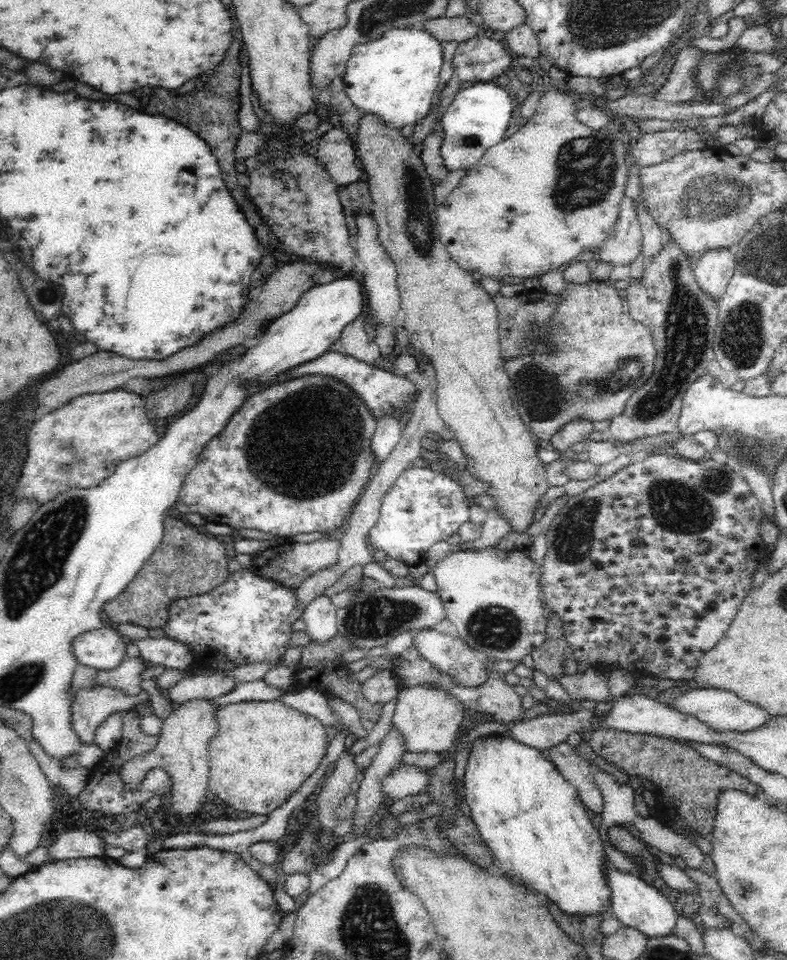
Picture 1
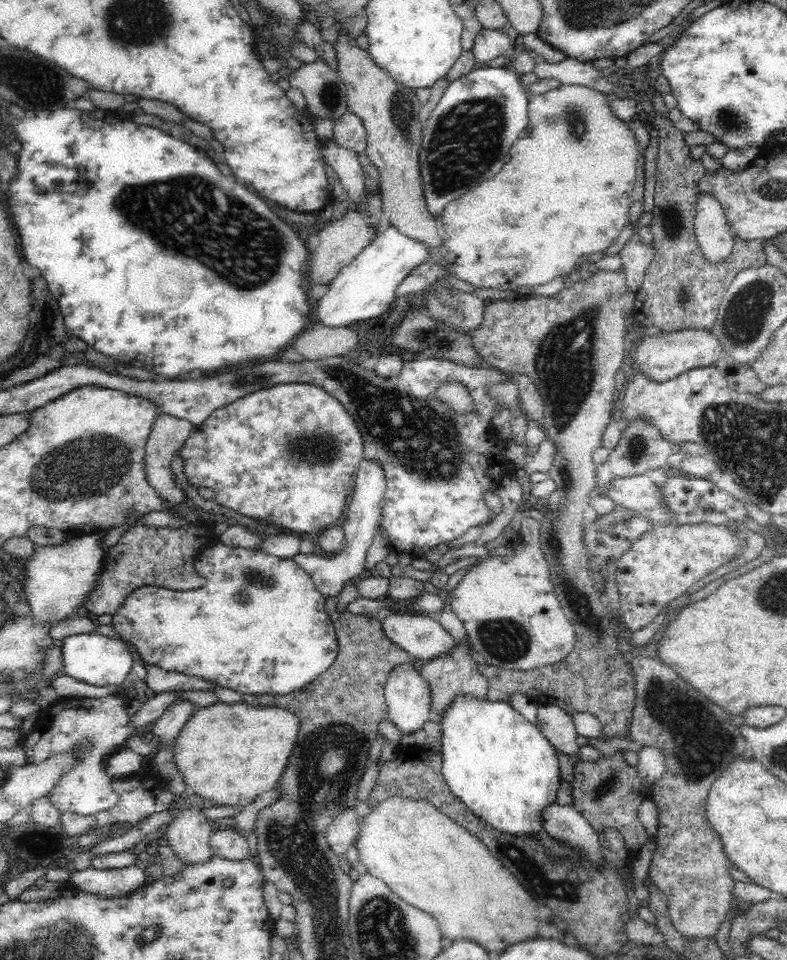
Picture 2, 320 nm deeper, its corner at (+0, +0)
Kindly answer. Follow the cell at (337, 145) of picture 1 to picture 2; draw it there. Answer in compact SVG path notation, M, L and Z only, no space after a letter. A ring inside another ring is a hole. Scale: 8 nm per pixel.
M347 110L333 126L333 140L340 146L353 150L354 153L362 153L367 147L367 130L360 117Z

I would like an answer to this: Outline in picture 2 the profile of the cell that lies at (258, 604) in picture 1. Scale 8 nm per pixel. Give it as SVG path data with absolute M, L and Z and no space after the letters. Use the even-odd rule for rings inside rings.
M216 540L199 553L194 565L206 579L204 586L187 591L142 586L111 615L110 625L118 638L145 665L198 677L240 694L287 695L315 681L336 661L338 641L334 622L324 607L326 598L292 558L278 558L261 548L226 546Z

